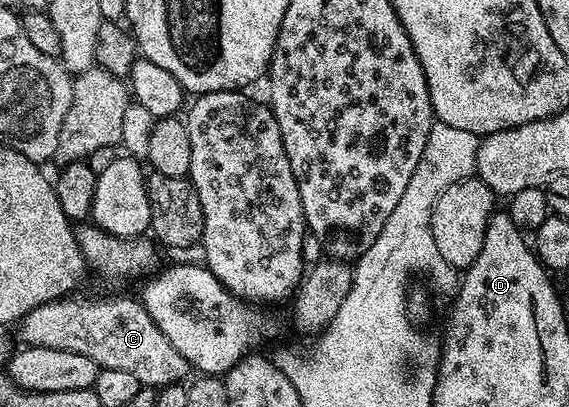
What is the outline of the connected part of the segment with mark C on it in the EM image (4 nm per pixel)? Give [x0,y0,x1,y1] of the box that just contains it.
[17,298,189,389]

